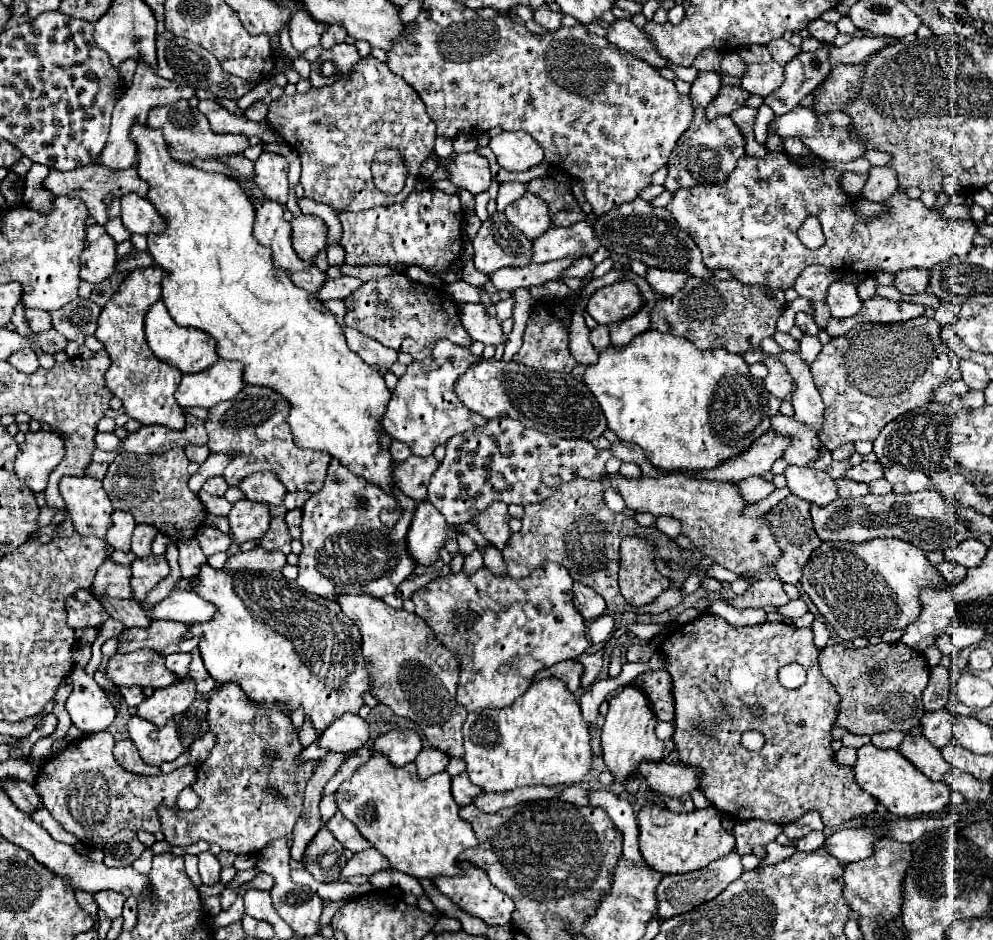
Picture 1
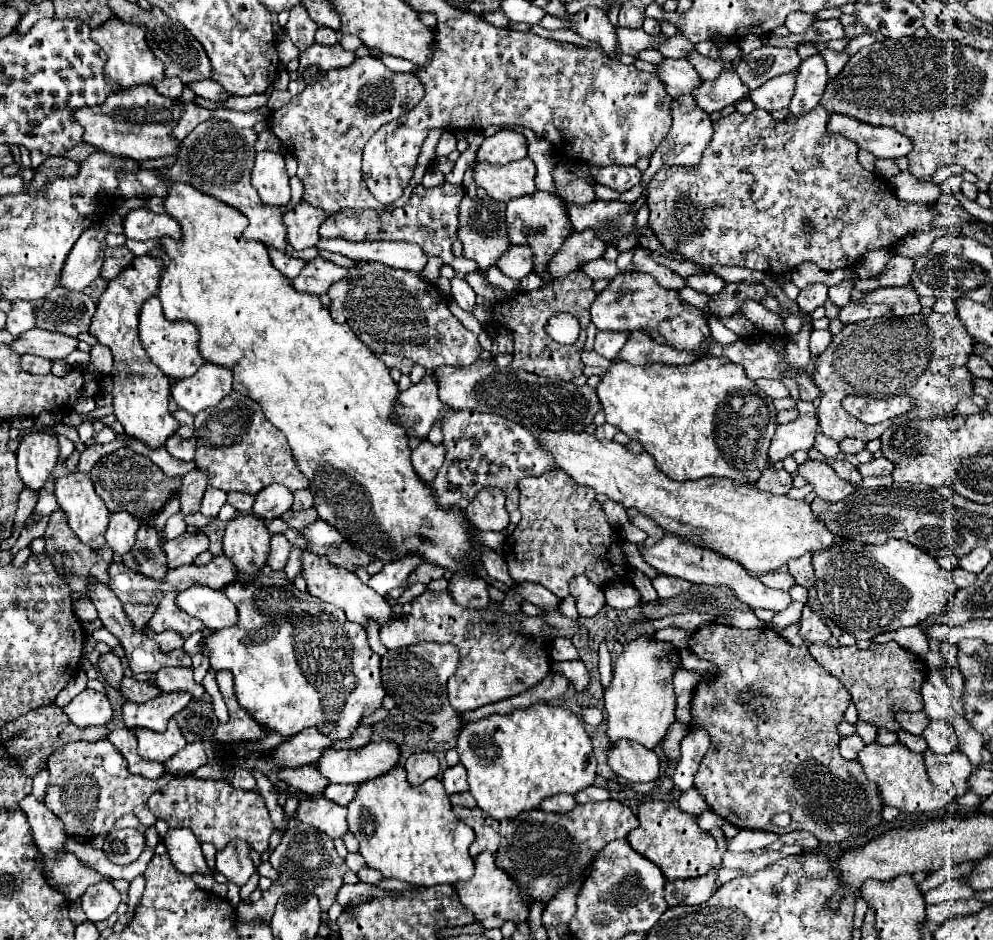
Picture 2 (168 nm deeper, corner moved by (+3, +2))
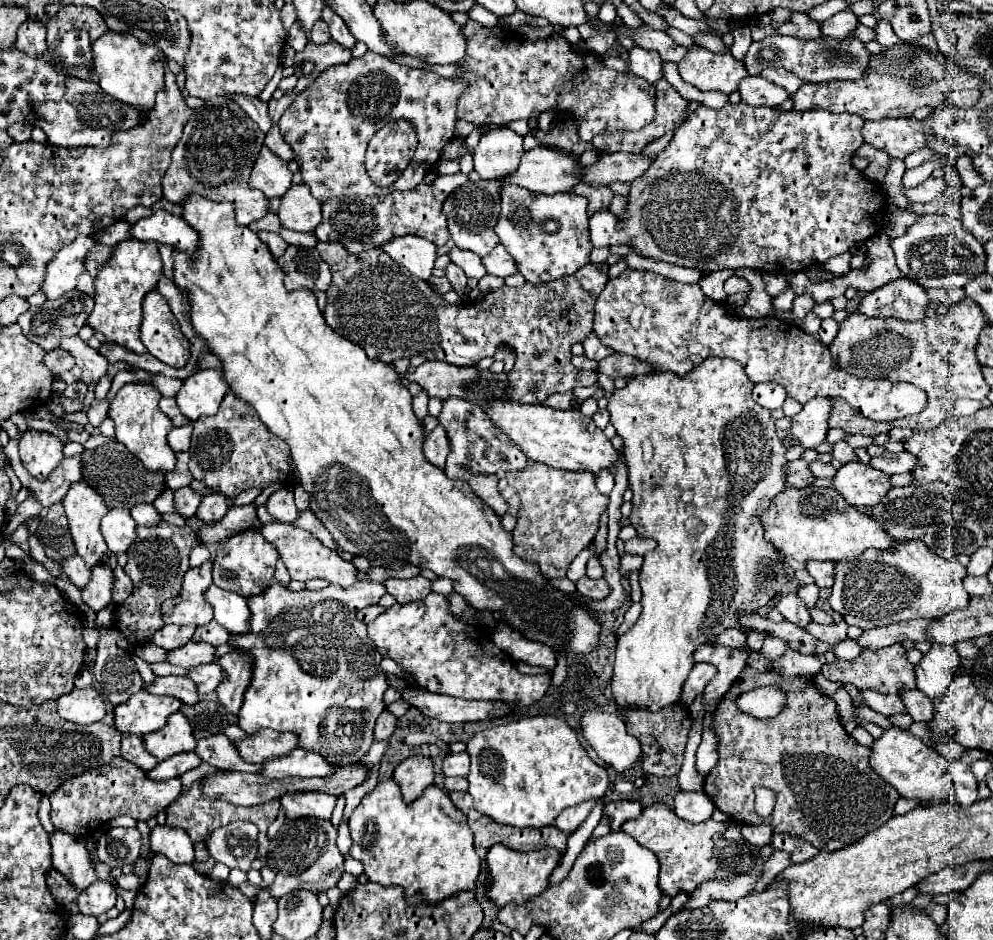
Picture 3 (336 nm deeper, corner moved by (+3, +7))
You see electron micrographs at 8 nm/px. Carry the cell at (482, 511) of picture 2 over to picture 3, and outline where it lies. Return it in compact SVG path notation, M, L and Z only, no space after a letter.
M473 475L469 479L469 487L473 489L473 493L485 503L489 505L499 517L503 517L509 509L507 501L501 497L501 493L497 491L497 475Z

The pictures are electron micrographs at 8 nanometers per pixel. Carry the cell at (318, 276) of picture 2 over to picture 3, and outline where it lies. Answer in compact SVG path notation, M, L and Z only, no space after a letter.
M287 247L285 255L281 255L277 263L285 271L285 287L289 291L305 287L313 291L327 291L331 285L329 265L321 259L317 249Z

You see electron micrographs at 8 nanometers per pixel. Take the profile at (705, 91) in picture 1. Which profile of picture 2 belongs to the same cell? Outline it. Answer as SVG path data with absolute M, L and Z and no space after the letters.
M665 58L661 64L657 64L657 78L665 84L669 96L691 94L691 90L701 84L695 68L681 58Z

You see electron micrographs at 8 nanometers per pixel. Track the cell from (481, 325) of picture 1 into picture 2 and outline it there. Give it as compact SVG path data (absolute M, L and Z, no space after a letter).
M457 276L451 278L451 294L453 294L455 302L457 302L463 310L467 310L467 312L473 310L473 306L475 306L475 292L473 292L473 288L467 284L465 278L457 278Z

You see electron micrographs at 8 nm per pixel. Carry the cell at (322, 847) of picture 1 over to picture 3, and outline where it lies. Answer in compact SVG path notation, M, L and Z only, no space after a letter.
M303 817L295 821L287 819L279 829L279 835L271 841L269 853L265 857L265 863L269 863L269 867L275 871L275 881L273 885L269 885L269 893L275 899L279 899L293 889L309 889L313 893L321 893L335 887L341 875L345 873L343 869L345 857L339 853L335 839L337 831L325 819L317 817Z

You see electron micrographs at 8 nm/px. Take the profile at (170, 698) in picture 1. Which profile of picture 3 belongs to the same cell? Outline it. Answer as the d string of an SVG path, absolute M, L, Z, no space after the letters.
M139 691L123 705L115 707L115 727L121 733L145 735L151 731L159 731L165 727L167 717L179 711L183 703L175 697L149 695L147 691Z

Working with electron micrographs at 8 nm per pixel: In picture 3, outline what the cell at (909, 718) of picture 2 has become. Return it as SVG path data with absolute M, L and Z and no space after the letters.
M863 691L861 693L867 701L867 705L879 713L883 713L885 717L893 717L893 715L901 715L901 713L907 713L905 709L905 703L899 695L883 695L883 693L877 693L877 691Z

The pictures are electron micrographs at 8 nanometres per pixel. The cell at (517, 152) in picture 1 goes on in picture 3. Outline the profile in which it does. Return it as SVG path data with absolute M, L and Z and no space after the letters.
M491 129L481 135L473 151L475 171L481 179L499 179L515 171L523 155L523 137L511 129Z

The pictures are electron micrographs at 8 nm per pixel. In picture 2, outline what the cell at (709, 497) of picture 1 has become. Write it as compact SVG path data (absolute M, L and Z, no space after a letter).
M533 432L535 440L553 454L555 464L559 470L563 470L567 476L571 476L577 484L591 486L595 492L603 492L609 496L609 500L615 500L623 504L625 508L637 508L641 514L655 520L657 526L661 526L667 532L673 532L677 536L687 538L689 542L709 548L713 552L719 552L725 558L731 558L739 562L743 568L751 572L773 572L785 566L793 558L801 558L803 554L821 552L841 542L841 536L833 534L825 528L819 516L813 514L811 504L805 500L791 500L781 494L761 492L755 486L739 486L729 478L701 478L693 482L677 482L665 476L661 470L657 470L655 460L649 454L631 454L625 446L613 442L613 440L597 440L593 434L587 432Z

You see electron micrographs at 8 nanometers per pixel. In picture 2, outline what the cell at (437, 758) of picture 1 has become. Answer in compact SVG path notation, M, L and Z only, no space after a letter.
M431 752L411 754L405 762L405 772L407 772L407 782L411 786L419 786L425 780L435 778L439 774L439 760Z

